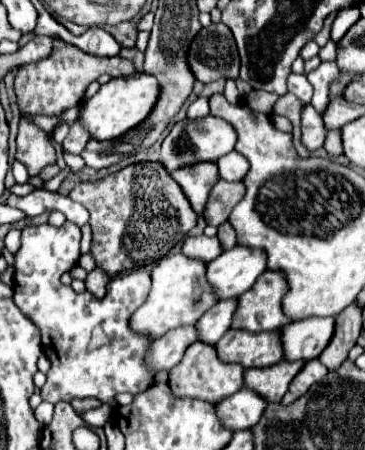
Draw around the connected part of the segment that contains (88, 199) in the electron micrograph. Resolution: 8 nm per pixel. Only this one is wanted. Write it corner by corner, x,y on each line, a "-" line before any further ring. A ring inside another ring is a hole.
159,162
131,164
103,180
81,182
69,192
69,198
81,202
89,210
89,224
93,228
91,254
109,278
125,270
153,266
175,244
185,240
187,232
197,222
197,214
183,190

